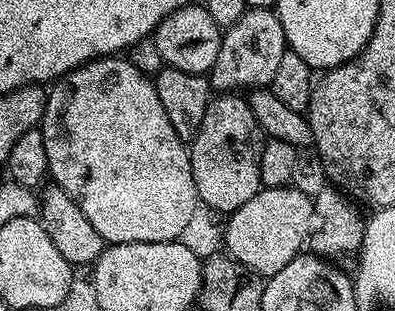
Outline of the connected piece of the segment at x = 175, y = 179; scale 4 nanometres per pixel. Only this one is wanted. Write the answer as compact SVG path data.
M122 55L113 57L100 57L96 61L90 61L78 69L58 78L49 86L46 98L46 110L42 116L41 131L44 135L44 151L48 151L49 176L53 184L61 187L69 197L88 215L88 223L100 231L103 242L119 245L120 243L164 243L165 241L179 240L181 232L188 224L194 212L200 209L198 192L196 191L196 179L192 179L192 163L190 162L190 150L187 142L176 135L172 123L168 123L168 115L164 115L164 103L160 103L160 95L156 95L153 80L145 77L136 66Z

